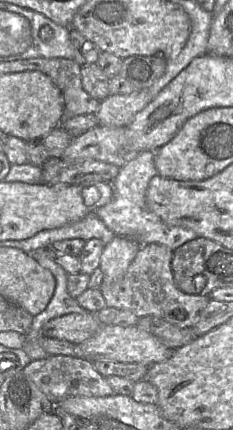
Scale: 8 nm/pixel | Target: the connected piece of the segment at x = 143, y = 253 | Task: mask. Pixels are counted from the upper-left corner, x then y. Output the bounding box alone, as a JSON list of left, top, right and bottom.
[100,243,211,328]

